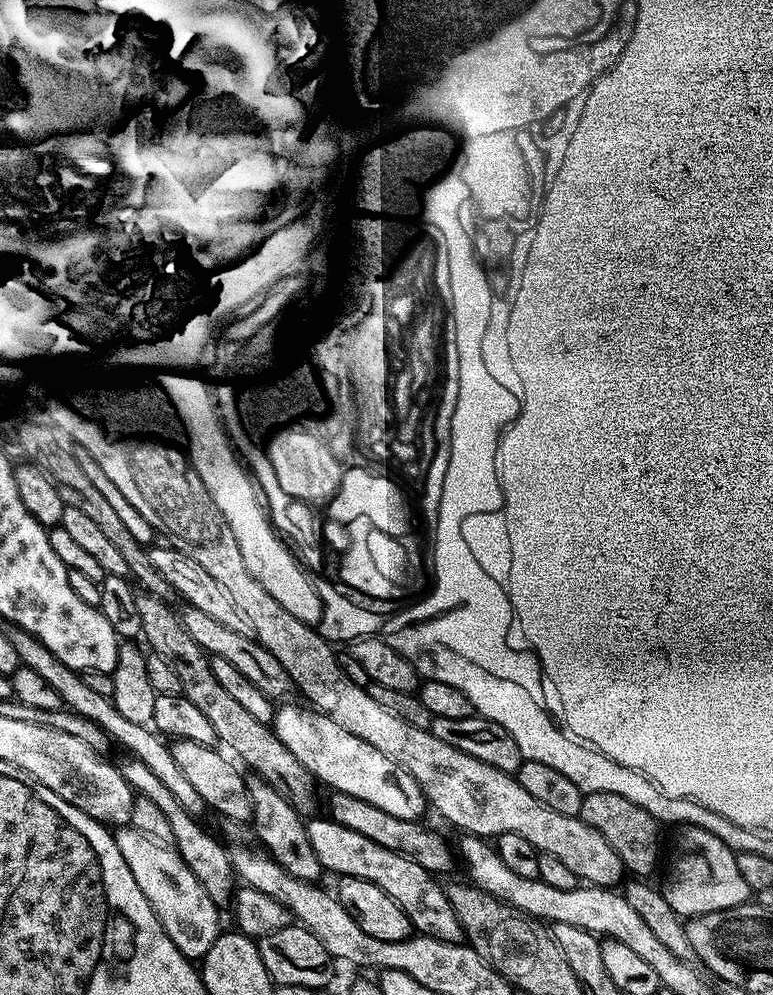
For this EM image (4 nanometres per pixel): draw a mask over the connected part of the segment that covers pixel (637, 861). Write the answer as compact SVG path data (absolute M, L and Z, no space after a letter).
M589 792L582 802L579 818L584 820L594 830L598 830L606 838L606 842L614 848L621 859L623 867L633 872L633 877L648 878L656 868L656 859L660 856L661 825L642 806L634 806L627 798L619 794L602 794Z

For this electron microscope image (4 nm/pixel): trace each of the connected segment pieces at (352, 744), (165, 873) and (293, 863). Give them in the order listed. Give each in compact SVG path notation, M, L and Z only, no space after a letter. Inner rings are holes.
M284 708L275 713L274 731L287 748L310 770L321 785L329 784L329 789L350 794L354 798L362 798L370 802L370 806L378 806L378 810L386 810L386 814L394 814L394 818L419 821L426 809L424 792L418 782L406 769L396 761L392 761L382 751L376 750L362 738L355 737L347 730L342 730L337 722L323 714L303 716L300 712L291 712Z
M135 826L117 827L114 835L122 858L126 858L142 894L146 894L150 906L159 916L164 933L172 939L174 946L178 946L182 955L193 962L199 961L222 935L222 927L221 909L212 901L210 894L206 894L195 870L180 857L175 847L163 840L150 838Z
M256 774L249 775L248 793L252 799L252 817L254 832L259 843L274 857L278 863L294 878L309 882L319 881L322 875L320 859L314 854L314 846L308 837L308 826L305 817L297 812L287 796L271 783L265 783Z

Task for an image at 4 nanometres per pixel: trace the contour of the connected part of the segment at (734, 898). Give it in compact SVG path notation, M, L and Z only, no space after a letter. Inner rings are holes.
M685 827L676 840L676 861L672 864L672 881L662 888L666 902L681 918L701 916L707 912L717 912L733 908L749 899L750 890L738 874L736 853L701 828Z

